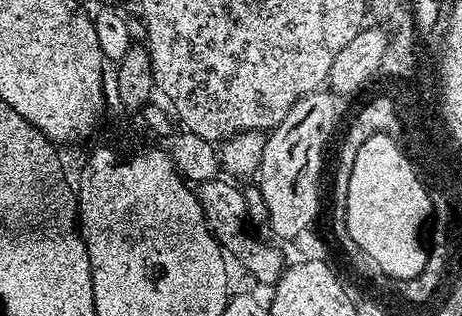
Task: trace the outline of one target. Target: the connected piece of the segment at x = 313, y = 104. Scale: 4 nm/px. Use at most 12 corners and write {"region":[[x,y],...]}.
{"region":[[306,94],[266,135],[257,171],[283,240],[315,213],[336,95]]}

